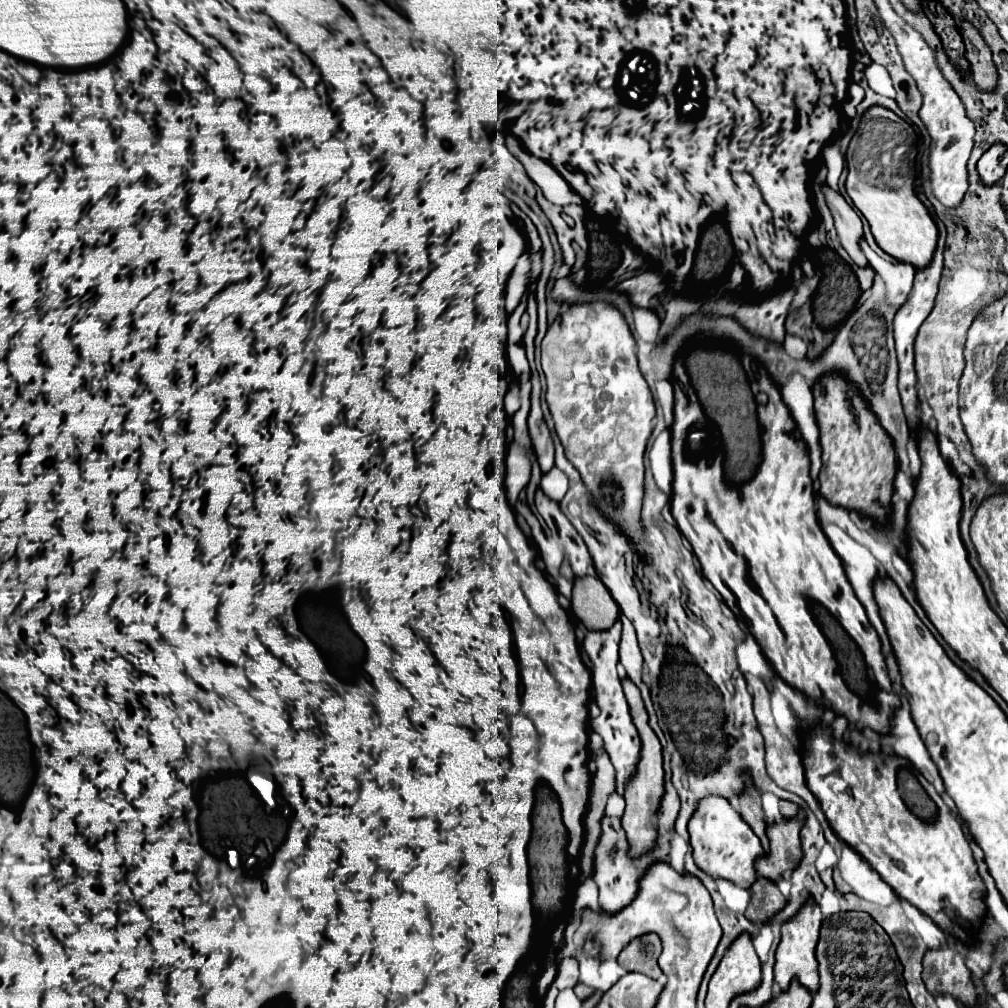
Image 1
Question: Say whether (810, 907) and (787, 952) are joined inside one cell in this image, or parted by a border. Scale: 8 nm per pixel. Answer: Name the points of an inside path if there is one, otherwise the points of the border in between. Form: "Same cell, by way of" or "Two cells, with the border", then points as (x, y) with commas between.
Same cell, by way of (807, 925), (802, 943)

